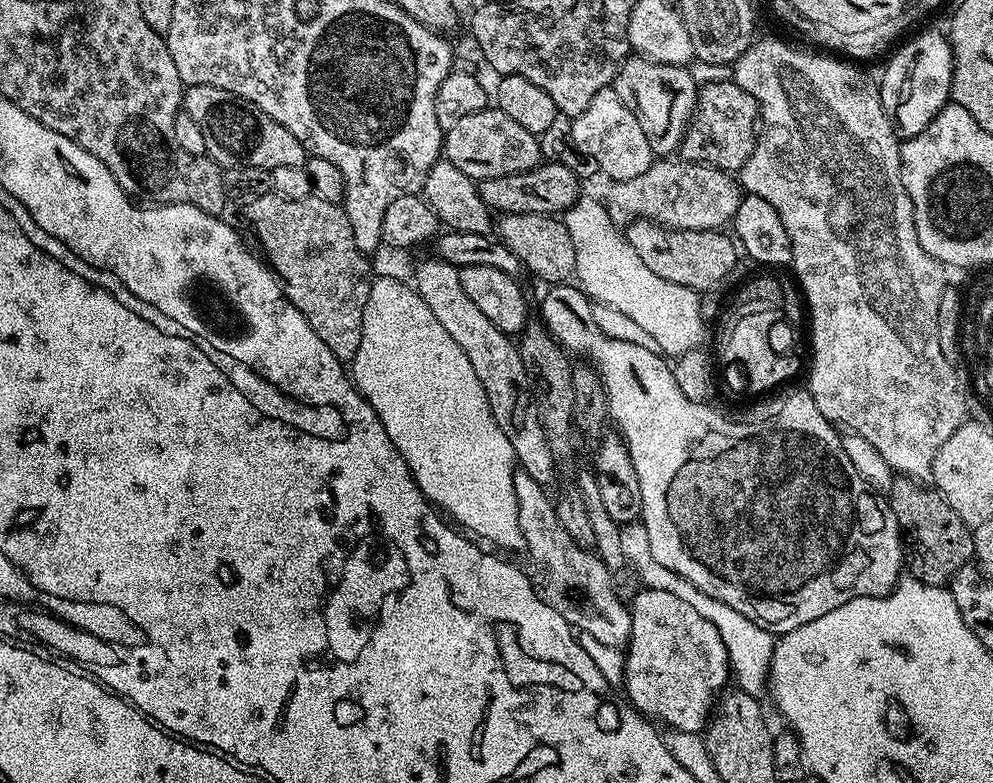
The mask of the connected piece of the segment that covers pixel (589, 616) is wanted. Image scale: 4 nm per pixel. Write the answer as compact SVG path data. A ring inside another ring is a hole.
M523 470L517 471L514 478L514 492L516 501L519 502L518 520L520 529L524 535L523 547L528 547L528 552L537 560L544 564L544 588L542 584L542 595L566 622L572 625L577 633L586 635L592 640L602 642L602 646L610 646L617 650L623 649L628 641L632 639L632 614L627 603L620 601L620 596L616 593L616 588L612 585L613 569L607 568L595 551L578 546L570 534L566 534L562 522L558 522L558 514L553 497L548 497L549 489L543 484L534 482L530 474Z

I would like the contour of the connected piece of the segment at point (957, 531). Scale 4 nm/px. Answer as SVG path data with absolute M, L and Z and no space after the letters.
M897 475L892 489L886 493L894 518L906 537L906 568L911 579L921 580L924 584L947 585L955 572L975 557L972 529L950 506L943 496L931 487L909 478Z

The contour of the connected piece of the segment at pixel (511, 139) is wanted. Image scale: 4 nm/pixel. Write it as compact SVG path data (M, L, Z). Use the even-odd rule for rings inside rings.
M495 106L478 110L478 114L466 114L466 118L446 129L442 156L458 166L458 170L462 170L462 174L466 174L474 182L526 172L542 160L537 136L530 134L530 130L523 126L518 126L514 118L502 114L502 110Z

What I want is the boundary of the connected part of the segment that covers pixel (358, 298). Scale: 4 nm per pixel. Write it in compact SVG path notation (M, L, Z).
M271 191L247 201L248 220L256 231L259 251L269 268L276 273L284 285L284 295L310 322L314 334L330 346L330 350L341 360L350 362L362 342L362 314L366 298L370 298L374 273L368 265L369 257L358 250L354 242L354 230L350 218L346 218L343 207L334 202L326 202L313 194L310 198L291 200Z

